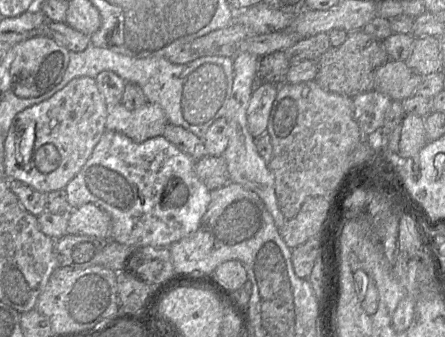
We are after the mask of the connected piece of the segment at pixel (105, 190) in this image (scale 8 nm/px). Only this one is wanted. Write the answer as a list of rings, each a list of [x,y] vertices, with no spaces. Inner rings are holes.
[[[106,130],[82,169],[65,190],[70,209],[93,203],[111,218],[111,238],[133,249],[143,246],[169,247],[194,233],[210,203],[210,190],[194,170],[195,160],[182,152],[163,135],[137,143],[128,136]]]

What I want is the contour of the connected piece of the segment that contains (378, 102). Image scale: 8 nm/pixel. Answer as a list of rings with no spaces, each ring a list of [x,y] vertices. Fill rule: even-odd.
[[[376,90],[353,97],[354,118],[363,136],[380,131],[392,99]]]

